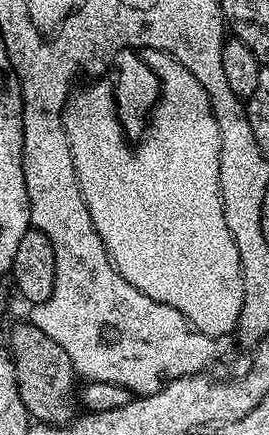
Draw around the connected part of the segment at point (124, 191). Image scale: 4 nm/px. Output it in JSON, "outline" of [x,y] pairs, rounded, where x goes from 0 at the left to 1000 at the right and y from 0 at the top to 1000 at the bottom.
{"outline":[[[532,115],[520,126],[550,149],[550,156],[591,182],[591,223],[572,244],[569,262],[554,271],[550,290],[535,308],[509,322],[513,340],[494,347],[468,326],[476,313],[454,297],[439,274],[435,241],[428,237],[428,193],[349,191],[338,200],[294,198],[245,232],[245,257],[230,264],[230,285],[245,292],[245,313],[260,336],[268,379],[283,389],[283,416],[297,425],[297,444],[312,453],[312,471],[342,499],[342,517],[357,517],[357,536],[372,536],[372,554],[387,554],[387,572],[409,593],[409,607],[535,683],[565,683],[565,692],[595,692],[639,710],[654,710],[706,740],[721,759],[751,770],[784,775],[840,775],[885,749],[885,731],[907,701],[907,637],[892,609],[892,582],[877,582],[877,554],[862,554],[862,536],[848,536],[848,508],[833,508],[833,471],[818,444],[818,287],[803,287],[803,269],[788,260],[788,241],[773,214],[758,214],[758,195],[669,149],[669,140],[643,136],[606,117]]]}

